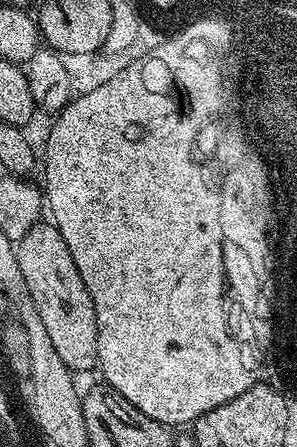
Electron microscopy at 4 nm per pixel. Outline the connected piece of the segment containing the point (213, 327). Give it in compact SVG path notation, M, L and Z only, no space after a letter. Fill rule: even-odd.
M197 24L148 60L140 80L120 74L88 93L75 95L57 113L58 121L46 140L44 204L72 254L72 262L76 262L76 270L80 270L80 278L84 278L84 286L88 286L88 294L92 294L101 379L148 418L167 426L193 425L208 410L244 394L243 388L251 381L241 347L231 342L224 326L221 259L216 252L204 250L208 238L198 238L199 233L218 236L218 208L194 172L199 161L194 156L196 138L190 133L190 120L178 116L178 84L185 92L194 88L194 96L214 88L226 48L230 48L226 27ZM158 64L166 66L166 78L172 80L156 80Z

